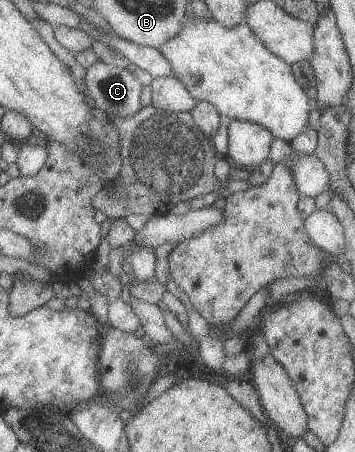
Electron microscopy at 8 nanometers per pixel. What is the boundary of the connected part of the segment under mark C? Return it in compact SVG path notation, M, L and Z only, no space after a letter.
M96 61L87 71L90 103L101 115L132 117L143 109L140 97L143 85L126 68Z

